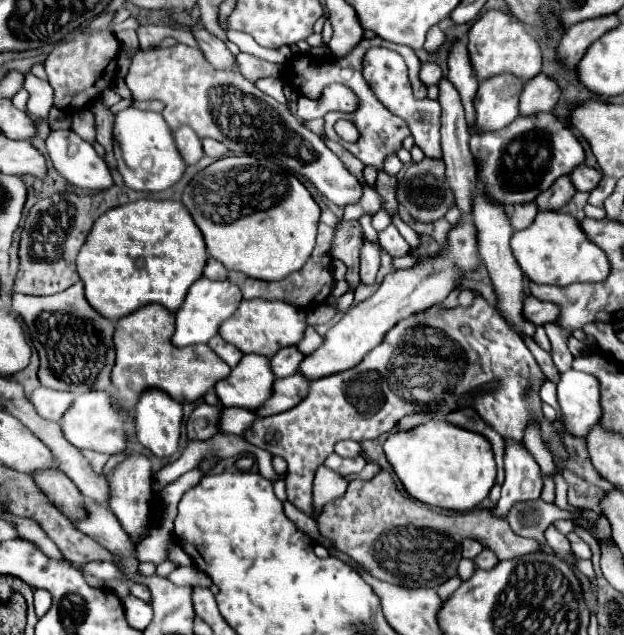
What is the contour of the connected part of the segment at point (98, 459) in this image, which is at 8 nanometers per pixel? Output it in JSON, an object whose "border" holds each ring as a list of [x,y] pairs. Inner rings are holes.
{"border":[[[81,451],[83,453],[83,457],[89,461],[89,465],[91,465],[91,469],[97,473],[97,475],[101,475],[103,473],[103,467],[105,467],[105,463],[107,463],[107,455],[103,455],[103,453],[97,453],[97,451]]]}

